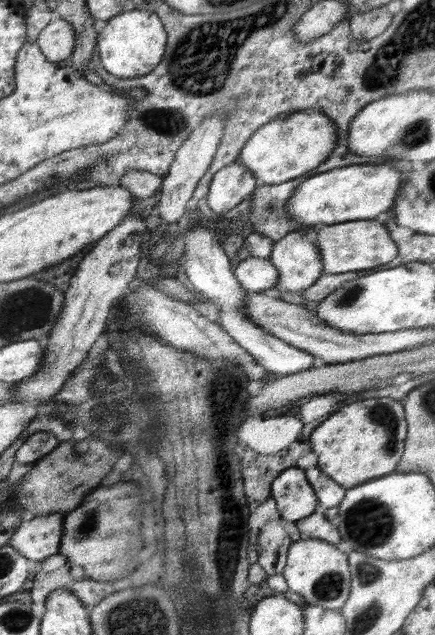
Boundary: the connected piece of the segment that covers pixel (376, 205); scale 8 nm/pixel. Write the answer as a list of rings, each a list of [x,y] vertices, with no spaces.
[[[361,164],[346,166],[316,174],[300,184],[287,204],[289,217],[300,224],[301,229],[315,231],[316,224],[341,224],[348,220],[367,221],[383,218],[393,208],[400,192],[404,173],[393,165]]]

